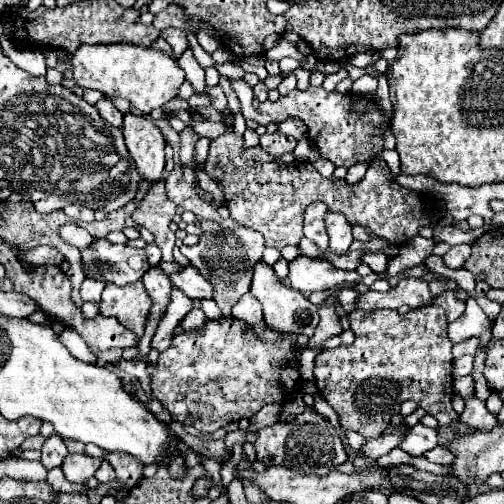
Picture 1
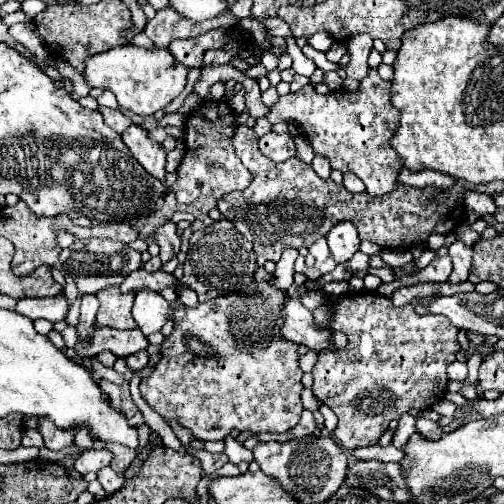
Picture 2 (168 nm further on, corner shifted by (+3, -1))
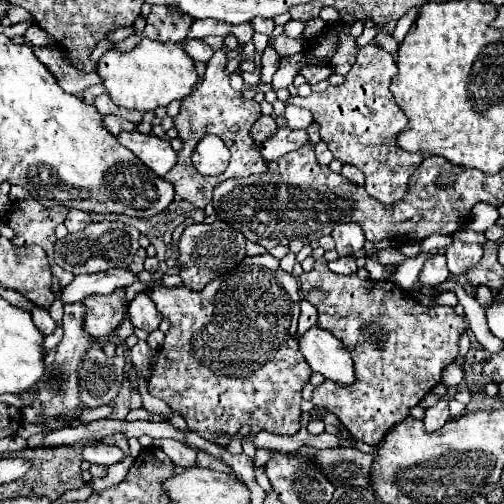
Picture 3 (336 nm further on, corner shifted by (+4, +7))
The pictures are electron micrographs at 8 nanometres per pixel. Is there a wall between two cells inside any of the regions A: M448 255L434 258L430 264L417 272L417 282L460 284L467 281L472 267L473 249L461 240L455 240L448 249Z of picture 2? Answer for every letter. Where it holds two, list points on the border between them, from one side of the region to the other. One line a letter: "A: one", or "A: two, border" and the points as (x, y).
A: two, border (447, 255), (452, 261), (452, 269), (448, 275), (448, 280)

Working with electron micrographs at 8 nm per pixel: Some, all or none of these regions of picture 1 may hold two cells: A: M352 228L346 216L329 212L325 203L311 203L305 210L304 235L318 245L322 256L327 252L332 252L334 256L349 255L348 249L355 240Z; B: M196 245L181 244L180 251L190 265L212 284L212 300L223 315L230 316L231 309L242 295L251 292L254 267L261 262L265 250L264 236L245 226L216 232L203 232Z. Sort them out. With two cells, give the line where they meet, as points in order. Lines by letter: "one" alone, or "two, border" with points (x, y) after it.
A: two, border (329, 212), (324, 217), (329, 251)
B: one

